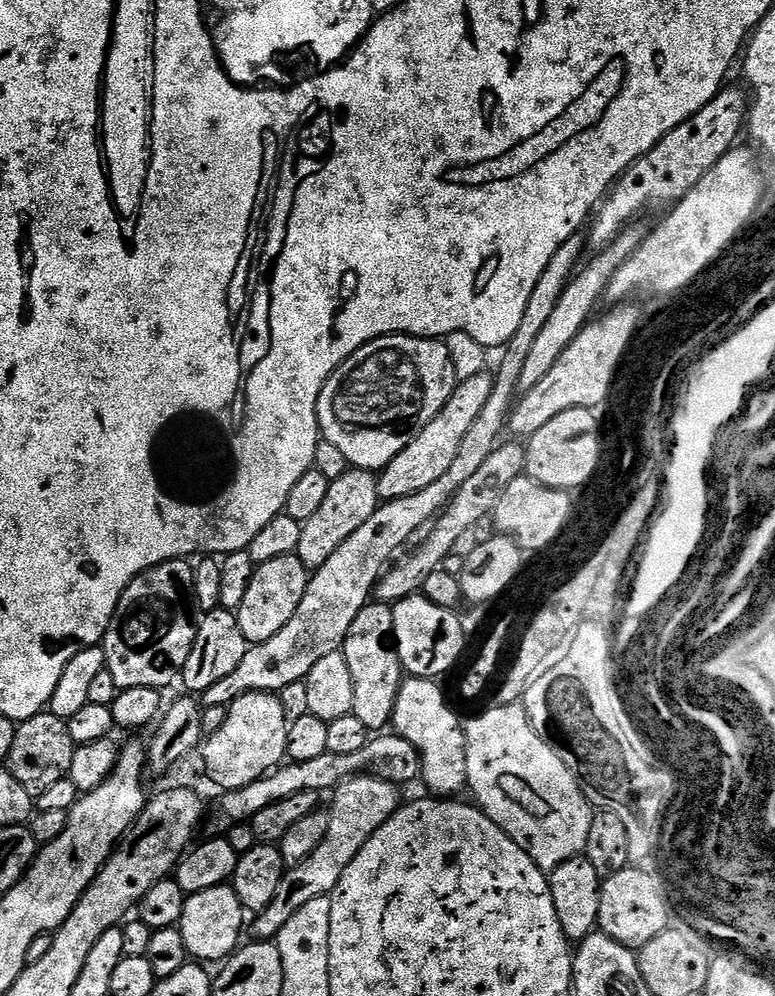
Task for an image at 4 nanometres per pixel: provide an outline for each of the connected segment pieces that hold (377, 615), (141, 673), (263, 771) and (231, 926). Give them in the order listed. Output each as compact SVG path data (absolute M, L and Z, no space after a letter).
M369 602L354 618L342 645L346 666L350 666L350 678L354 678L352 715L357 716L369 730L384 730L391 725L400 685L406 679L404 667L400 665L396 653L393 630L391 607L383 602Z
M181 558L164 560L153 568L147 568L132 579L130 586L126 586L102 641L106 670L114 674L114 682L120 689L152 687L164 690L167 684L177 683L194 650L197 633L197 625L194 620L192 622L192 608L196 600L195 578L195 567L187 559Z
M255 691L244 693L228 705L226 722L202 744L204 768L220 790L245 788L285 763L288 754L288 725L279 695Z
M219 884L210 890L202 890L201 892L191 893L191 895L189 895L184 901L184 913L180 916L178 921L180 933L184 938L186 938L186 946L188 947L189 957L195 958L200 962L209 962L208 960L220 960L219 962L227 961L228 957L231 956L237 948L241 947L242 939L240 940L240 935L243 934L244 928L246 932L246 920L244 924L244 916L246 917L246 909L243 902L241 902L240 895L237 894L235 887L229 886L228 884Z

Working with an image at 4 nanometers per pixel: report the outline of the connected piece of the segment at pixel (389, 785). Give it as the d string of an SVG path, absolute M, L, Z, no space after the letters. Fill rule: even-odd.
M373 774L351 776L335 789L333 796L336 797L332 800L332 808L330 807L330 830L322 846L318 846L318 850L314 850L310 858L285 871L278 886L278 894L274 894L270 906L266 906L253 919L256 920L253 924L251 921L251 931L253 928L260 935L257 937L261 941L271 941L279 937L282 926L286 926L286 922L290 922L290 918L294 918L294 914L298 914L298 910L302 910L302 906L310 902L310 898L332 893L342 874L346 874L346 866L354 862L358 850L362 850L362 846L366 846L372 835L401 807L400 792L401 789L396 784Z

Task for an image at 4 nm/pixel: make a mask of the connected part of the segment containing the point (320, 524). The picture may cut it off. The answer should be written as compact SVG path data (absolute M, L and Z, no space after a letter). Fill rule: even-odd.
M352 468L342 474L337 480L331 481L326 490L326 498L322 506L318 509L318 514L314 518L303 521L304 529L302 538L298 542L295 555L300 557L300 561L310 570L315 570L323 566L338 546L374 514L374 510L380 507L380 481L377 473L366 472L362 468Z

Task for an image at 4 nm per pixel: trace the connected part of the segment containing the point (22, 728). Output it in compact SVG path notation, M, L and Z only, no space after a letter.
M45 710L34 718L19 721L6 768L26 786L26 790L39 794L45 792L50 786L54 786L54 782L68 776L77 747L74 738L70 738L68 721Z

